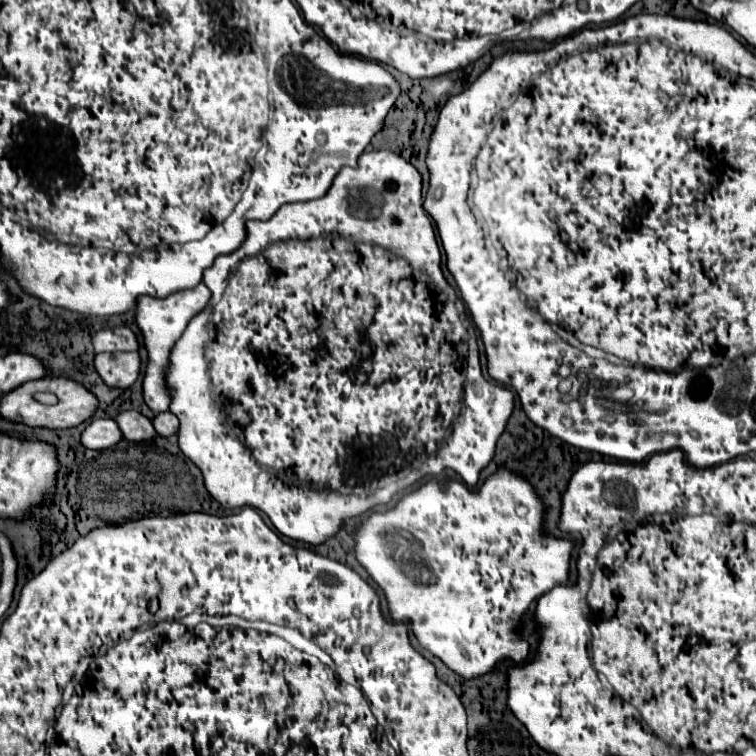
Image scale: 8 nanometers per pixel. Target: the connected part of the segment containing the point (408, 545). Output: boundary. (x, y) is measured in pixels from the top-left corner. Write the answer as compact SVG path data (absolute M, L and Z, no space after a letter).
M499 469L495 475L491 475L485 485L481 485L479 489L469 489L463 483L457 481L445 481L445 485L441 487L439 479L429 481L427 485L423 485L421 489L403 495L403 499L399 501L399 505L391 511L377 513L373 517L369 517L367 521L363 521L361 529L355 533L355 555L357 561L369 571L369 575L375 579L375 583L383 589L387 601L389 601L389 611L391 617L395 621L409 621L411 629L415 633L415 637L419 639L419 643L431 651L435 657L439 657L449 669L453 669L455 673L459 673L465 679L473 679L473 677L481 677L489 671L495 669L495 665L509 657L513 661L523 661L529 655L529 645L525 641L525 637L517 635L517 627L521 623L521 615L547 591L551 591L555 585L561 585L567 581L569 577L569 557L571 557L571 549L573 543L565 541L565 539L551 539L547 535L543 535L541 531L541 523L543 523L543 501L535 495L535 489L529 485L529 481L525 481L523 477L507 471L507 469Z

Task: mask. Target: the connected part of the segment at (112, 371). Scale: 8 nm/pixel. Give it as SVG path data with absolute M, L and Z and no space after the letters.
M101 353L95 355L95 371L109 387L127 389L139 377L139 353Z

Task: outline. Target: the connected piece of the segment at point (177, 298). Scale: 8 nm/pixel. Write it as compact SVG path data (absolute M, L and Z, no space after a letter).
M199 283L193 289L177 291L175 295L169 295L163 299L155 299L155 297L147 297L147 295L141 295L137 299L135 321L143 335L143 343L147 349L143 399L145 399L145 405L155 413L167 411L167 391L163 391L163 367L167 367L167 355L171 353L171 343L175 343L175 339L179 339L179 335L183 335L187 323L191 321L191 315L195 315L195 311L201 311L207 305L209 297L211 295L209 295L207 287L203 283Z

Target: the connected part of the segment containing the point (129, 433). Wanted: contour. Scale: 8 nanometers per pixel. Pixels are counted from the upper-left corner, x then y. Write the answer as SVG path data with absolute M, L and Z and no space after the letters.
M121 411L115 417L115 421L117 421L125 441L147 441L147 439L155 437L151 421L145 415L141 415L139 411Z

